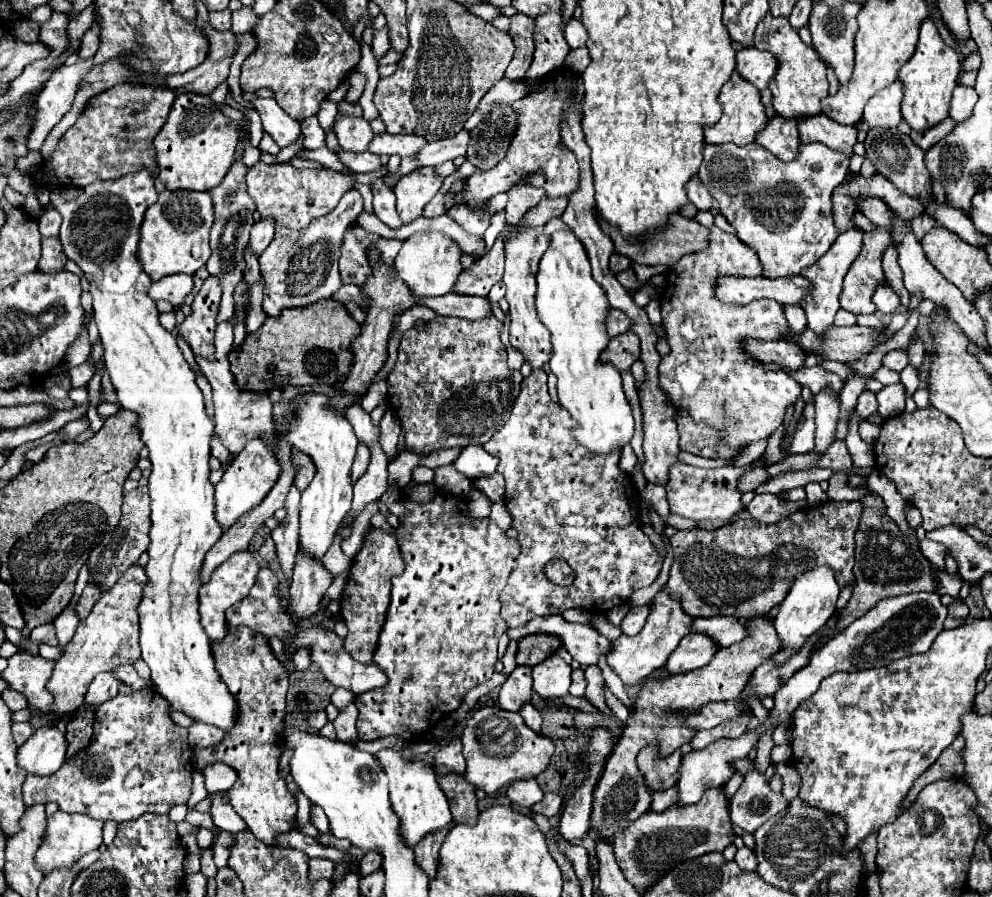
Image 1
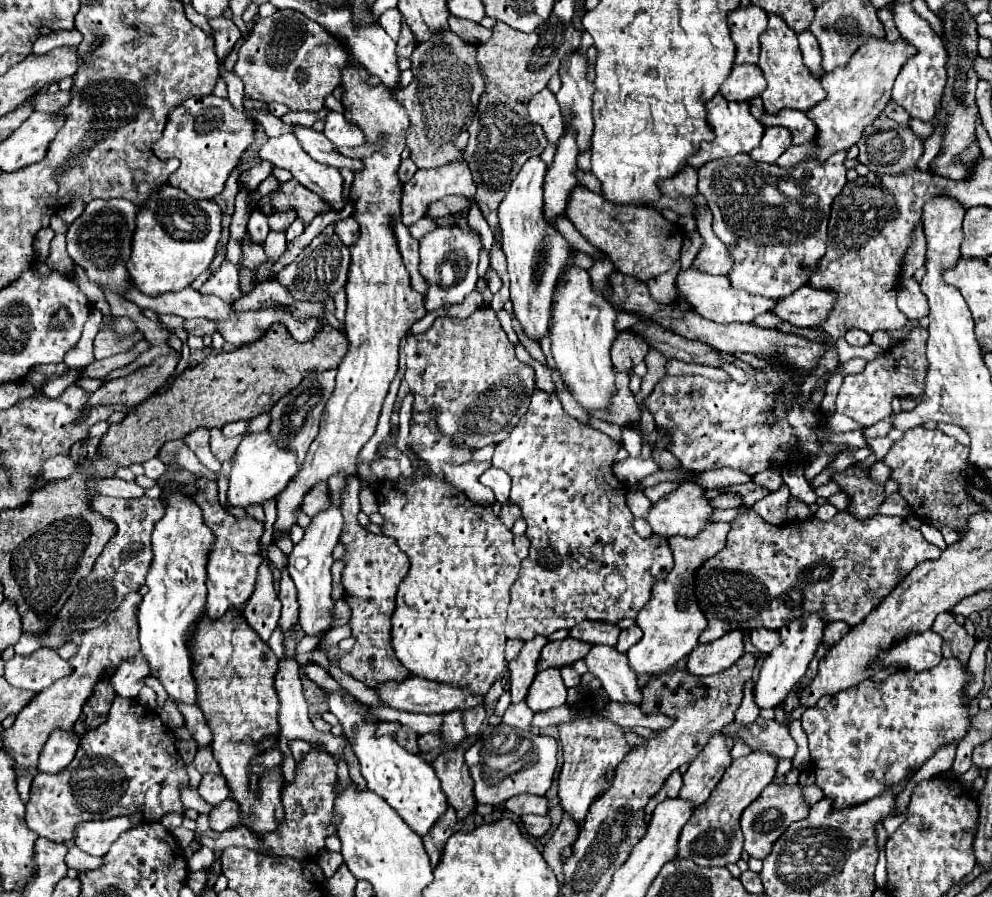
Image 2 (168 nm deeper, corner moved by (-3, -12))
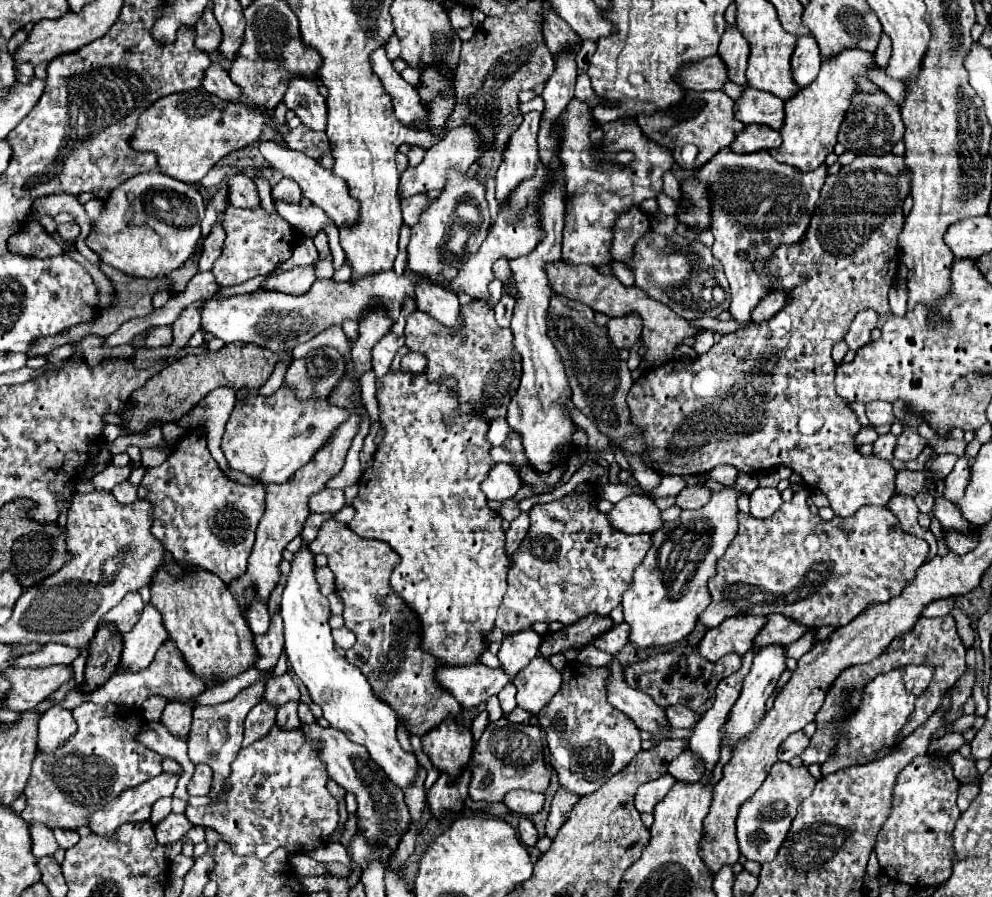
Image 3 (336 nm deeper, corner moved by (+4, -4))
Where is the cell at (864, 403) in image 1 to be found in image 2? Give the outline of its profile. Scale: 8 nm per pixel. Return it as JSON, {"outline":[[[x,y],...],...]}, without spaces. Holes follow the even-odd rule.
{"outline":[[[876,437],[876,439],[870,441],[870,449],[874,451],[878,461],[884,461],[886,453],[890,451],[890,447],[892,447],[892,439],[888,439],[888,437]]]}

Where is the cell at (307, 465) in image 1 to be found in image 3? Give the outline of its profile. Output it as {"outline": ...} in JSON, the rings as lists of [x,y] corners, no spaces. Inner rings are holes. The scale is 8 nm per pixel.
{"outline":[[[323,487],[319,493],[311,495],[309,509],[313,513],[337,513],[345,505],[345,495],[339,489]]]}

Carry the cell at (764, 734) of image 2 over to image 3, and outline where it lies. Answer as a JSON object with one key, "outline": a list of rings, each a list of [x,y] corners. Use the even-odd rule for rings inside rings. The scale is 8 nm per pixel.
{"outline":[[[801,731],[799,733],[791,733],[779,747],[779,761],[789,761],[793,757],[797,757],[809,743],[809,737],[805,737]]]}

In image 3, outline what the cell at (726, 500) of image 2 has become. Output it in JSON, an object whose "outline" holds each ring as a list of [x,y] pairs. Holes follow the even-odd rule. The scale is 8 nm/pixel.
{"outline":[[[699,485],[699,487],[685,487],[679,495],[677,495],[677,505],[683,509],[701,509],[709,499],[711,499],[713,491]]]}

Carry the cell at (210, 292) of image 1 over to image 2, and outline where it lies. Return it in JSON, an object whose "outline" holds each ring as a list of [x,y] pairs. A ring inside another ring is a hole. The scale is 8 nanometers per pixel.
{"outline":[[[224,259],[220,263],[220,267],[210,275],[210,279],[198,291],[218,295],[220,299],[224,299],[228,303],[234,303],[240,297],[238,281],[240,281],[238,269],[228,259]]]}

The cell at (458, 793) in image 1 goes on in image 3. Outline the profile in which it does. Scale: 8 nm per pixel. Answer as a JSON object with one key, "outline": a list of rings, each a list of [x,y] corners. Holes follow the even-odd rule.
{"outline":[[[447,719],[447,723],[441,723],[437,729],[423,735],[423,751],[437,769],[449,775],[449,781],[455,781],[469,763],[473,735],[465,725],[461,729],[455,719]]]}

